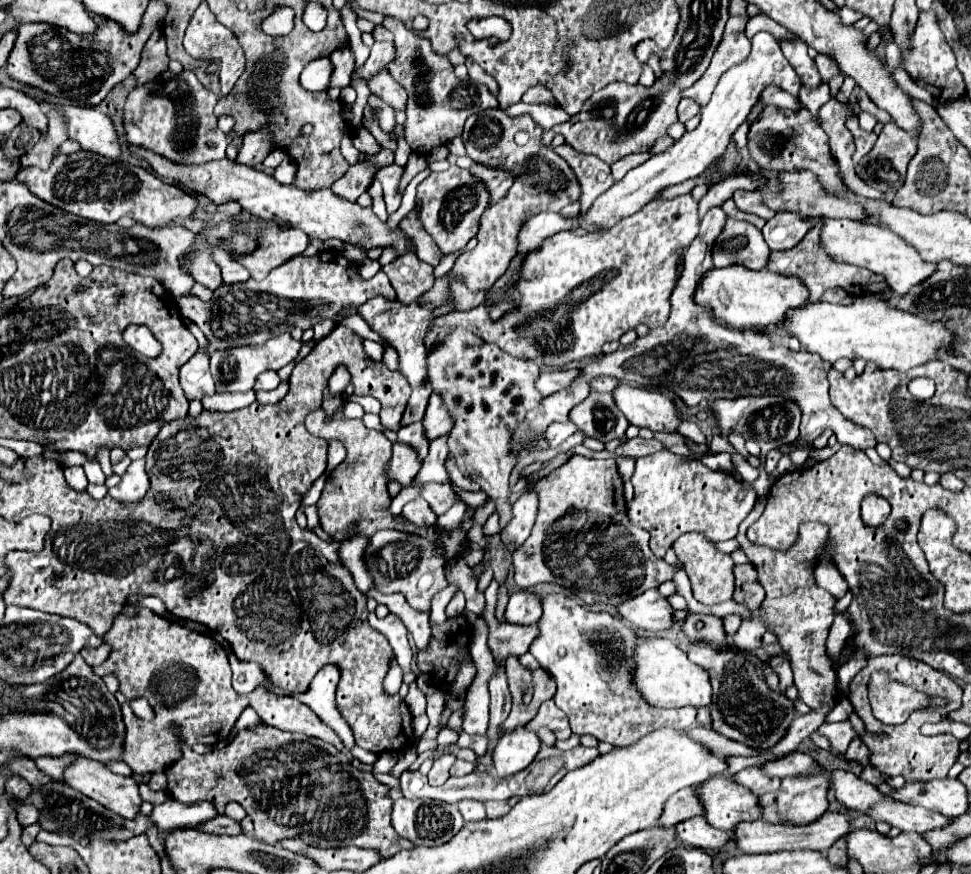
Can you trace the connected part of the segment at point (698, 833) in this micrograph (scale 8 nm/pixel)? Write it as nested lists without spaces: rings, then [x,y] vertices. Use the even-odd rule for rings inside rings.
[[[692,816],[676,824],[676,838],[686,846],[702,850],[716,850],[730,840],[728,832],[712,828],[704,816]]]

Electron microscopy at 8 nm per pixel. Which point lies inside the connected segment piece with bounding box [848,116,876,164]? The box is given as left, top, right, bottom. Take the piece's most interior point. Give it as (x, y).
(864, 141)

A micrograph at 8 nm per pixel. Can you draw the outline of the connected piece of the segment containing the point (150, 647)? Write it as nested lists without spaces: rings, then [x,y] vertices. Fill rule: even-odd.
[[[128,604],[128,606],[132,606],[136,610],[136,616],[126,616],[122,612],[118,612],[114,616],[112,628],[104,634],[104,642],[110,644],[110,656],[100,666],[96,666],[94,672],[98,676],[104,676],[106,672],[116,674],[120,680],[120,692],[126,696],[128,702],[142,698],[142,696],[150,702],[150,706],[156,712],[156,718],[154,718],[154,722],[144,724],[140,732],[130,734],[126,738],[122,760],[136,774],[162,772],[182,756],[182,744],[194,746],[194,744],[198,744],[198,738],[226,740],[232,726],[236,724],[240,712],[246,706],[250,706],[250,694],[240,696],[230,686],[228,654],[222,652],[220,644],[214,638],[210,638],[208,634],[196,632],[196,630],[190,630],[168,618],[162,618],[142,604]],[[172,726],[180,728],[180,734],[174,732]]]

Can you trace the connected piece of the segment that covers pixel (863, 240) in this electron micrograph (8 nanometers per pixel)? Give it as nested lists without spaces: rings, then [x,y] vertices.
[[[810,218],[812,224],[820,222],[820,246],[824,252],[836,262],[846,262],[854,266],[868,268],[874,274],[886,278],[888,286],[902,296],[910,286],[922,282],[930,272],[934,272],[936,264],[926,264],[914,248],[910,248],[900,236],[894,236],[888,228],[882,228],[864,220],[846,220],[846,218]]]

